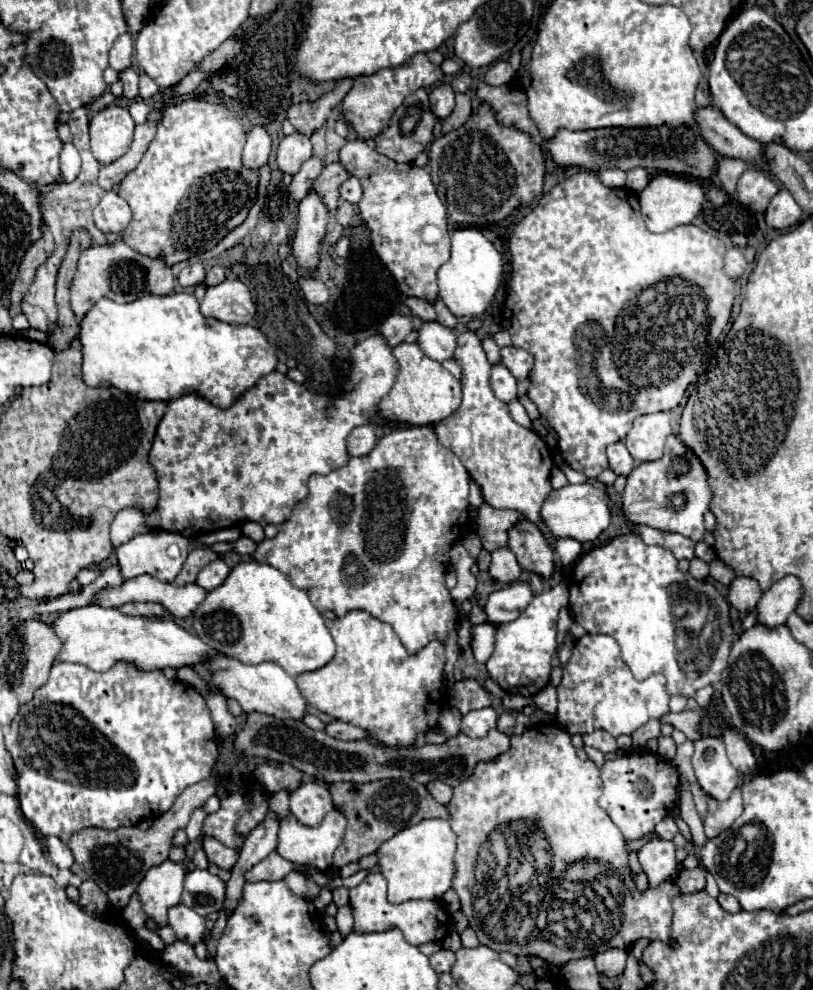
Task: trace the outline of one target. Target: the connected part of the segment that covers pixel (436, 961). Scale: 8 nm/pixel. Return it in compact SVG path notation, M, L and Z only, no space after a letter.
M438 950L436 954L430 956L430 966L434 968L434 972L450 972L454 964L454 952L452 950Z

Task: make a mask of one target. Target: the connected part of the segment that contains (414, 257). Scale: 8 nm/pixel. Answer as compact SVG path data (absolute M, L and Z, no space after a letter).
M352 140L340 150L340 162L342 166L362 180L364 196L358 204L362 218L366 220L370 228L370 238L376 254L386 264L386 268L396 278L400 290L406 296L416 296L428 302L434 302L438 298L438 284L436 284L436 272L438 268L450 258L450 234L448 234L448 220L446 220L446 206L440 202L436 188L430 180L430 174L426 168L416 166L414 162L398 164L382 154L378 154L374 148L370 148L364 140Z

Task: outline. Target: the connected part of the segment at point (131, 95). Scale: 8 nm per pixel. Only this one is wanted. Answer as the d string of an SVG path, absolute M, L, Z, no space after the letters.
M128 68L120 74L120 82L124 84L124 98L134 100L138 98L138 72L134 68Z

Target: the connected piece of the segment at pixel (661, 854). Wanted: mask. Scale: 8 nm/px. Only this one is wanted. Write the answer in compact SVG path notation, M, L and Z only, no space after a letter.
M656 836L638 852L640 866L648 876L648 886L658 886L664 880L670 880L678 872L676 848L672 842L664 842Z

